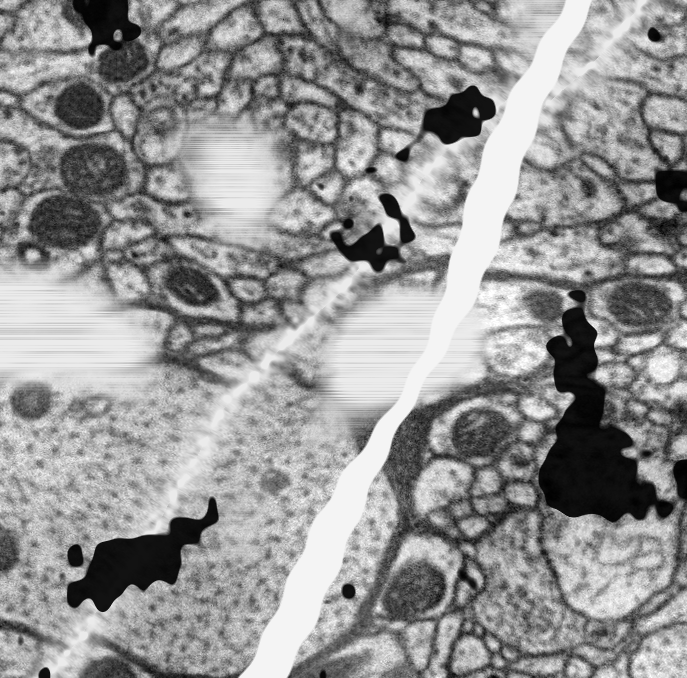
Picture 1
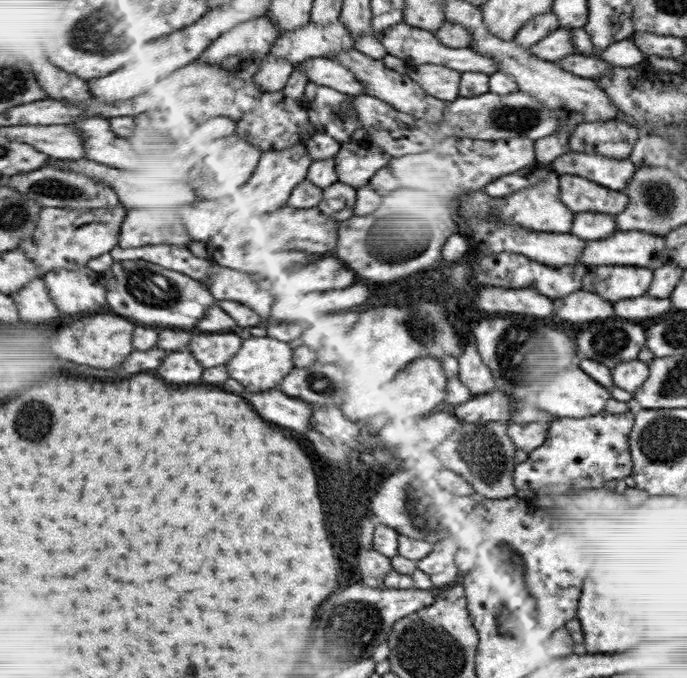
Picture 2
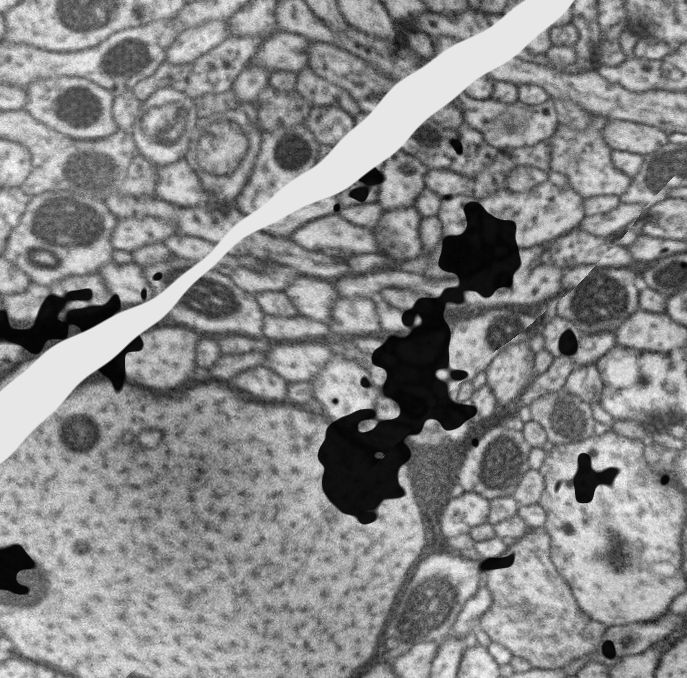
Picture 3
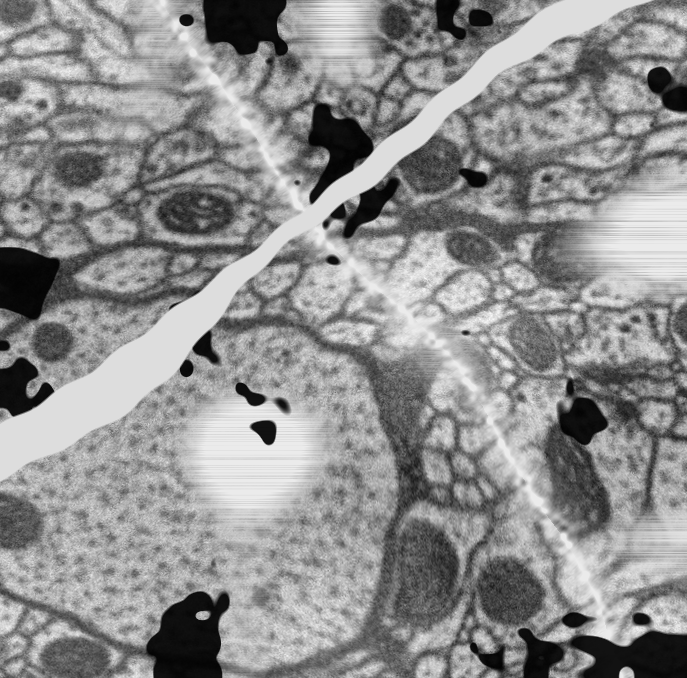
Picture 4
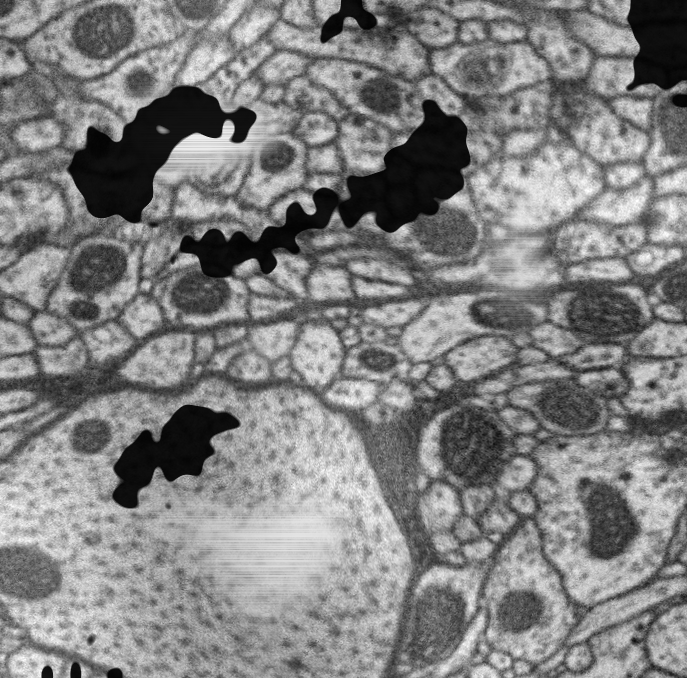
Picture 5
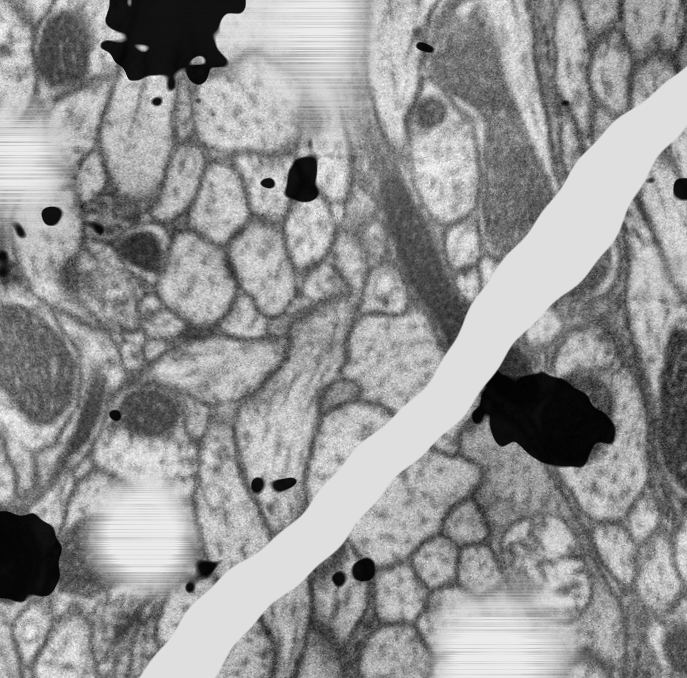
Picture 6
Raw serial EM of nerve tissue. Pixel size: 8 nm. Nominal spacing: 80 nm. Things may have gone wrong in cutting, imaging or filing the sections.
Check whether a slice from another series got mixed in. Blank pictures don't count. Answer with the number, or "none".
6

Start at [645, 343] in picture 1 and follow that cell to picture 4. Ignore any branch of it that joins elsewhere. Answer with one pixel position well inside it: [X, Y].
[546, 300]

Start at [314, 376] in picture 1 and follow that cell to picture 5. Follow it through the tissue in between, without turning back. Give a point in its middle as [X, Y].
[321, 356]

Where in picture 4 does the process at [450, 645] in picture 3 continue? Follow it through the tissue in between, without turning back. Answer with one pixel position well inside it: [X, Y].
[433, 669]

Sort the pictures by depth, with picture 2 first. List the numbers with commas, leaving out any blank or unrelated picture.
2, 4, 5, 3, 1

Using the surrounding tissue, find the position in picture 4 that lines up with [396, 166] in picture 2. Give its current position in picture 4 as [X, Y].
[413, 67]

